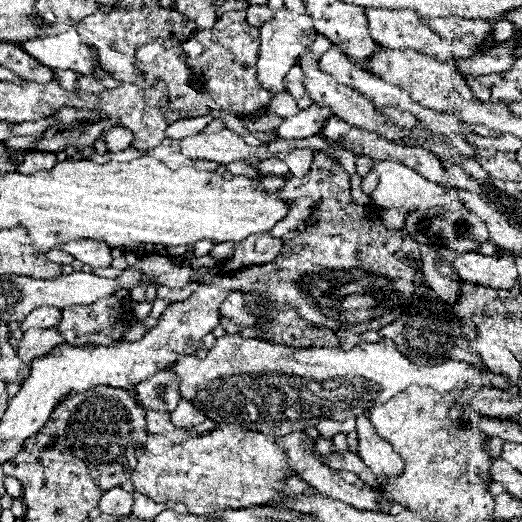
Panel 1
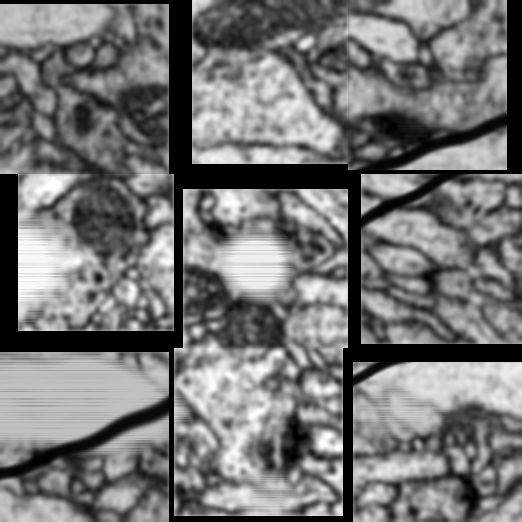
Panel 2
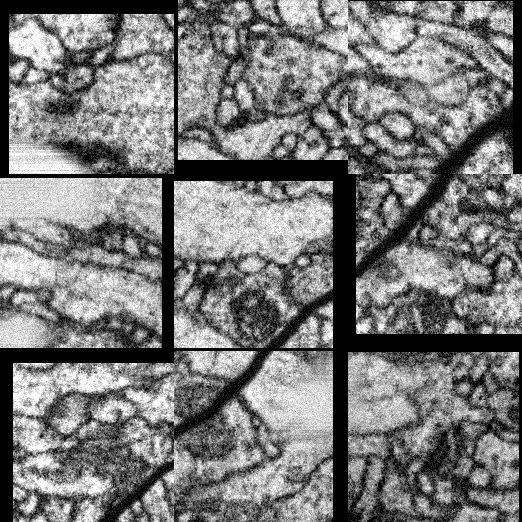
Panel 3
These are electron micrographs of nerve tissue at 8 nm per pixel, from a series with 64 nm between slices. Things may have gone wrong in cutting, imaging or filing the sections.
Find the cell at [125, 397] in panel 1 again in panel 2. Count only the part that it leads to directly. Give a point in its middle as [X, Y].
[75, 257]

